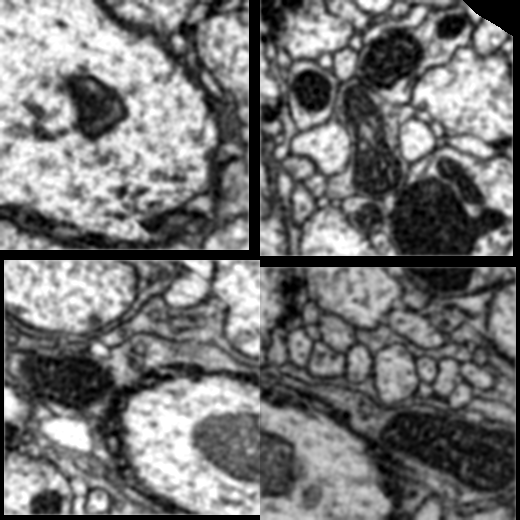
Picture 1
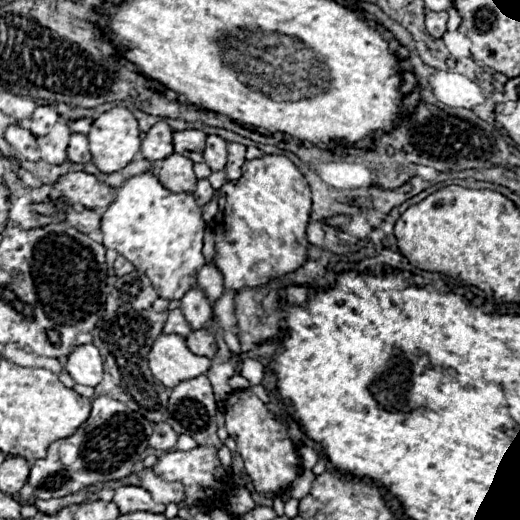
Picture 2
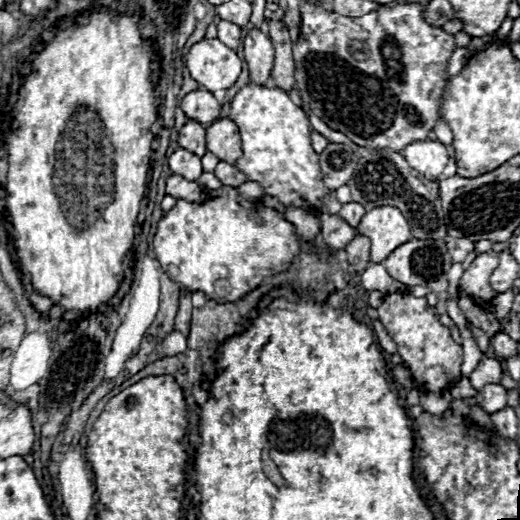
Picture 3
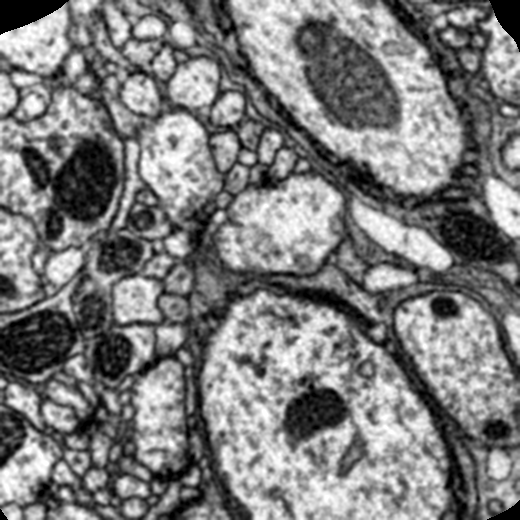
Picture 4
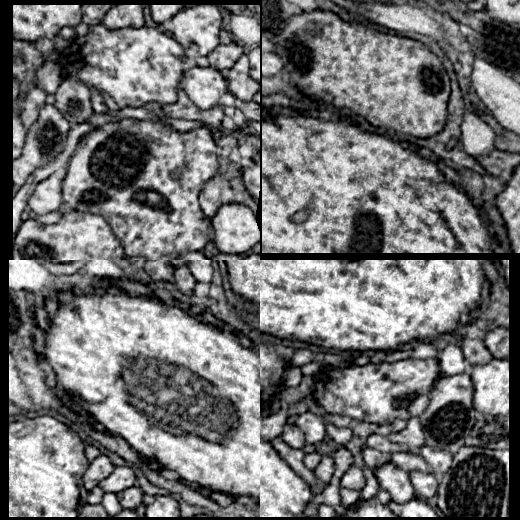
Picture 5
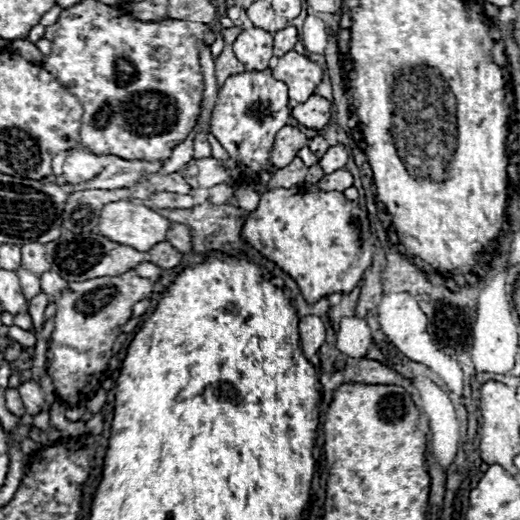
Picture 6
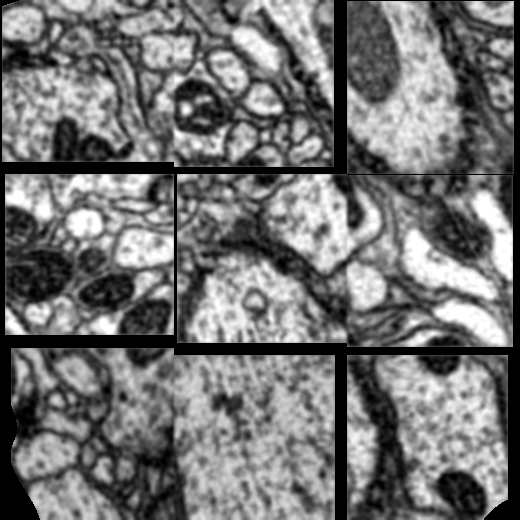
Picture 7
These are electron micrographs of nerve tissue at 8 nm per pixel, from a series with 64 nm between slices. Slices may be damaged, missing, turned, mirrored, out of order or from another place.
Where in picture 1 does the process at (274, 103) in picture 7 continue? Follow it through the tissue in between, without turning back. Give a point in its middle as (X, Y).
(358, 361)

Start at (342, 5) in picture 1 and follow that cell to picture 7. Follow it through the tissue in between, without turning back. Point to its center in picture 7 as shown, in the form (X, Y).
(77, 374)

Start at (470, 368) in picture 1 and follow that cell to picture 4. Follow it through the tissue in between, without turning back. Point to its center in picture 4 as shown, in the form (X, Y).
(120, 30)

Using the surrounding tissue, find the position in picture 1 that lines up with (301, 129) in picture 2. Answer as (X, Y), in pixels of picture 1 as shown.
(235, 391)

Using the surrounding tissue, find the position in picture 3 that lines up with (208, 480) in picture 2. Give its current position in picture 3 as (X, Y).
(477, 301)

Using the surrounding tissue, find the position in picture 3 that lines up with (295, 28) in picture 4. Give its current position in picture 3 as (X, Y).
(98, 86)

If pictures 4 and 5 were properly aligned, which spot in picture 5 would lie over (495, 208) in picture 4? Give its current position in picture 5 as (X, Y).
(519, 12)

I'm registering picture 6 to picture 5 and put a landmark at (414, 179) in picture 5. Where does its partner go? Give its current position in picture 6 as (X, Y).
(291, 384)

